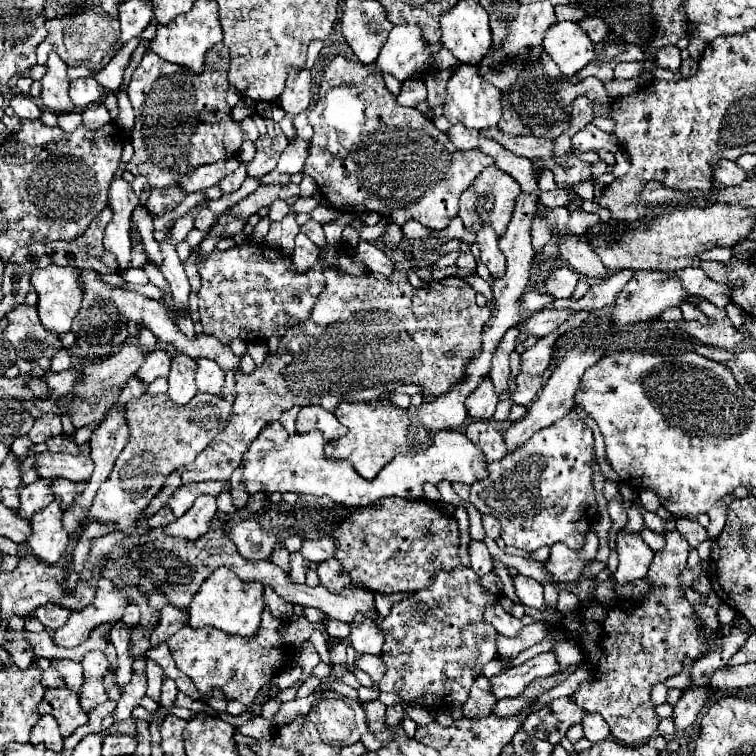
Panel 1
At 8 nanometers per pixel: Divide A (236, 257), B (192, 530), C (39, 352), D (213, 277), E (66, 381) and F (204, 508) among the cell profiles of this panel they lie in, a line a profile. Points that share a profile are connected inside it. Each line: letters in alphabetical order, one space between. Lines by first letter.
A D
B F
C
E

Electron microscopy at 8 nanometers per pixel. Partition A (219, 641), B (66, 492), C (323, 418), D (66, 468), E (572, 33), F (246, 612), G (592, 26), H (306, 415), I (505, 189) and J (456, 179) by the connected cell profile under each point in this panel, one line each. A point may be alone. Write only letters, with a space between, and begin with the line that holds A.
A
B
C H
D
E
F
G
I
J

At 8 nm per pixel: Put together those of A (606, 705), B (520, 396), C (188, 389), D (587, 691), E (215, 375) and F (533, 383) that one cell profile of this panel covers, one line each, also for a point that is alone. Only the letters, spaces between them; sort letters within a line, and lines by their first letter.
A D
B F
C
E

